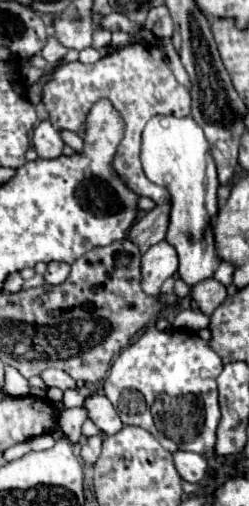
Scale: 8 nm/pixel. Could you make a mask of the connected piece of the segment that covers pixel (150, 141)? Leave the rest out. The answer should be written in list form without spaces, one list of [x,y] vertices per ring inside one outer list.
[[[154,115],[142,133],[142,167],[146,177],[164,185],[172,197],[170,225],[166,241],[174,245],[180,257],[178,273],[188,285],[212,277],[220,265],[220,257],[214,245],[212,219],[218,213],[218,175],[214,157],[210,153],[208,139],[204,137],[202,127],[194,117],[174,117],[174,115]]]

